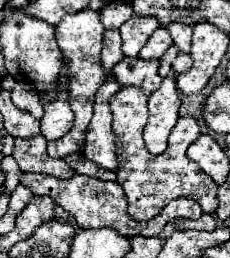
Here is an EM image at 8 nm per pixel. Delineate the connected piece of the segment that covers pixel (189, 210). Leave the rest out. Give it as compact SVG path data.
M23 175L21 183L25 187L29 187L33 191L33 195L49 195L57 205L61 205L81 229L99 229L99 227L111 227L115 231L119 231L125 237L155 237L163 231L165 223L175 219L175 217L183 217L183 219L199 219L203 215L201 207L197 201L193 199L177 199L171 201L167 205L167 209L157 215L155 219L151 219L149 223L131 223L129 215L125 215L125 195L121 191L119 183L111 183L111 181L101 181L101 179L93 179L87 175L73 175L73 179L53 179L51 175Z

